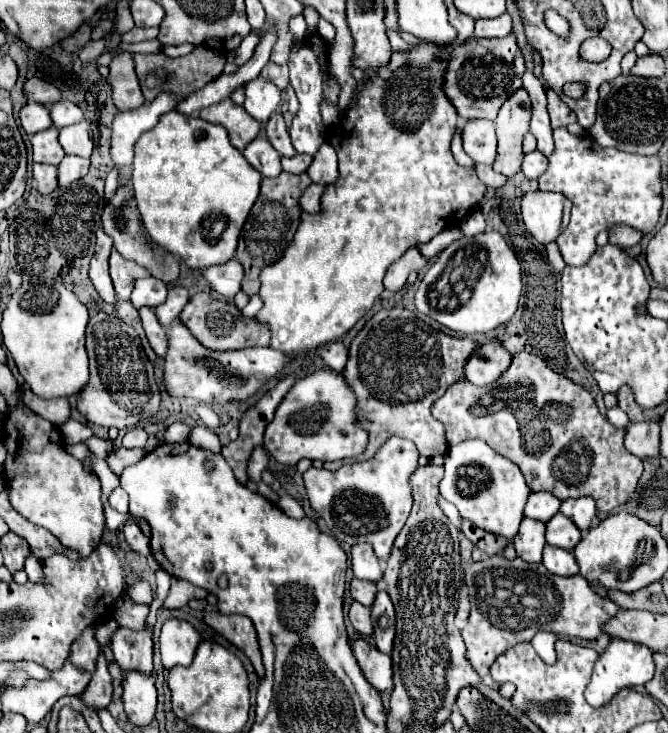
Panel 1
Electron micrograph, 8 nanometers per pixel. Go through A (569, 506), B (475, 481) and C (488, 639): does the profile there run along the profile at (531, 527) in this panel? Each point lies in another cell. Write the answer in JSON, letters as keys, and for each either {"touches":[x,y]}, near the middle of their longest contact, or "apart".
{"A":"apart","B":{"touches":[518,528]},"C":{"touches":[528,562]}}

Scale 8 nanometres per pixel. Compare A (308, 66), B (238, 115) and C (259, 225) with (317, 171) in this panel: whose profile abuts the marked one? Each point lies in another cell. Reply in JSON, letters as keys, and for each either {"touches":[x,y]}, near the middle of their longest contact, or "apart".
{"A":{"touches":[319,147]},"B":"apart","C":{"touches":[309,177]}}

